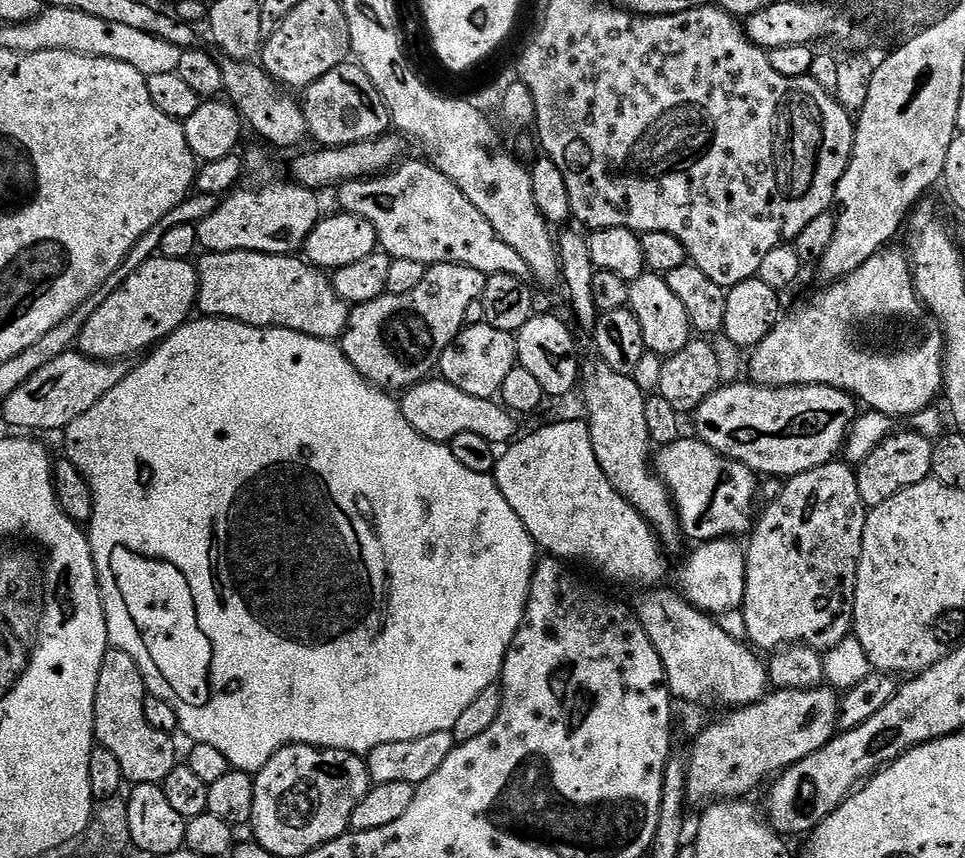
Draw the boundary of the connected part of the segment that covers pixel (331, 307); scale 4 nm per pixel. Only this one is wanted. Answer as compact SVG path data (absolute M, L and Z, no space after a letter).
M270 252L204 254L198 263L198 308L200 304L204 311L201 313L208 318L238 320L256 328L275 326L307 336L339 337L348 328L349 305L336 295L329 277L319 267L304 265L288 256L291 255Z

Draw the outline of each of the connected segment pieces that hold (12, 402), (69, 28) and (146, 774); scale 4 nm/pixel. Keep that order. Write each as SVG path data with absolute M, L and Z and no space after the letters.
M83 354L75 355L49 359L6 397L2 403L2 419L9 429L25 428L28 434L67 429L79 416L92 411L102 396L100 384L96 381L97 365Z
M45 13L36 17L30 26L29 40L32 44L49 44L52 48L70 49L72 52L91 55L96 51L100 58L107 56L112 59L124 60L132 64L144 74L160 72L175 73L180 66L181 49L175 44L167 44L151 32L144 32L128 26L126 23L106 22L97 16L76 18L80 20L66 20L56 14Z
M126 650L109 651L103 687L96 691L95 741L117 760L124 780L130 780L129 783L133 785L160 784L161 797L181 814L184 810L190 810L192 804L196 804L200 791L206 785L194 768L192 770L186 766L176 766L176 748L166 733L159 732L148 721L144 700L146 701L146 693L143 676L134 658L130 658Z

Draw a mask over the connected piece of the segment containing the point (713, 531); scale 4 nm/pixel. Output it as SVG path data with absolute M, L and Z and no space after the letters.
M677 438L658 452L654 456L654 467L668 485L676 515L684 513L680 524L688 524L687 532L696 532L696 542L732 538L737 535L735 532L749 531L754 520L752 499L758 482L755 473L697 438Z

